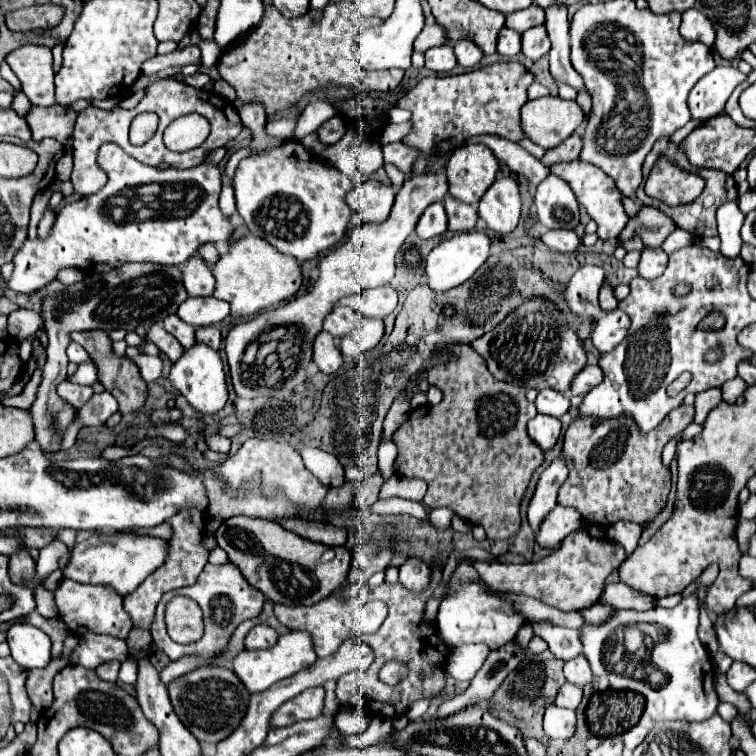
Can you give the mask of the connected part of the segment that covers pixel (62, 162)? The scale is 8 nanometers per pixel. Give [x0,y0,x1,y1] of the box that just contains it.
[56,150,72,180]

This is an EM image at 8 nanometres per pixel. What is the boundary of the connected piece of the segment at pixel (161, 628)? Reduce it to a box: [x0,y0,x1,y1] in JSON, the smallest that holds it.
[150,564,264,660]

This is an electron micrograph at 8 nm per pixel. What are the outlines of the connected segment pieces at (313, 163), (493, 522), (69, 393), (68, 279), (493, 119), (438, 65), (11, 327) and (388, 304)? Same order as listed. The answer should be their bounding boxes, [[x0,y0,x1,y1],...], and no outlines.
[[234,142,352,262],[394,346,544,540],[60,380,92,408],[58,268,84,284],[398,62,532,174],[426,44,456,72],[6,308,44,340],[360,286,398,318]]

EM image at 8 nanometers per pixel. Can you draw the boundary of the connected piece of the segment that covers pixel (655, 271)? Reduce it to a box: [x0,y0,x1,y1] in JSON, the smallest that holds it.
[638,248,668,280]

